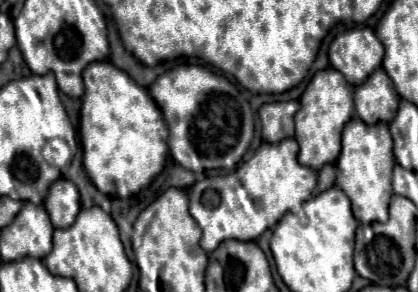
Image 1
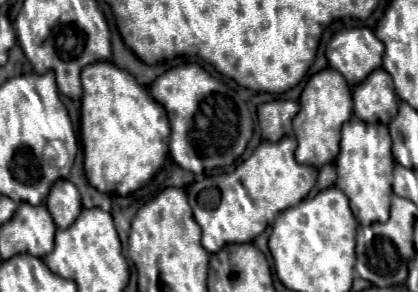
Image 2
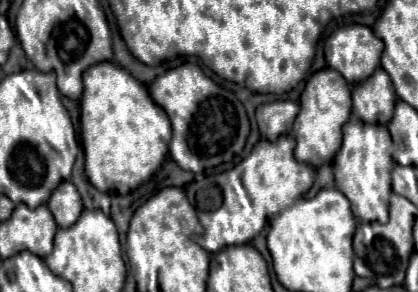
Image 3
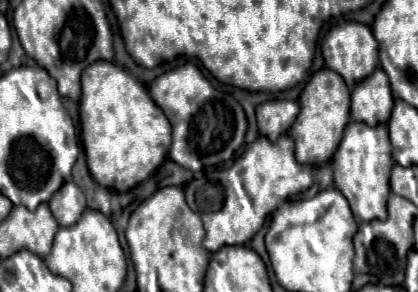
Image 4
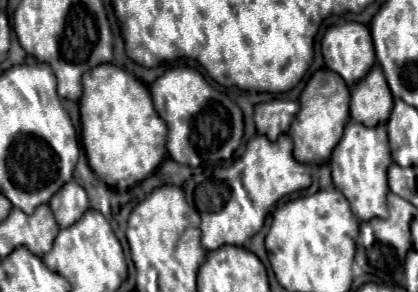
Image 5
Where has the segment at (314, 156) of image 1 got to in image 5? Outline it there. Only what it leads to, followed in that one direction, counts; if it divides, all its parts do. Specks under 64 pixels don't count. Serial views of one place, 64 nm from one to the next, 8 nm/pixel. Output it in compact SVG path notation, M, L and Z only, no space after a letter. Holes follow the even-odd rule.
M322 68L312 74L306 88L300 94L300 112L296 114L288 136L294 142L294 156L302 164L320 164L328 162L334 146L342 138L344 124L348 122L348 108L350 108L350 92L342 80L342 76L336 76L336 72Z

